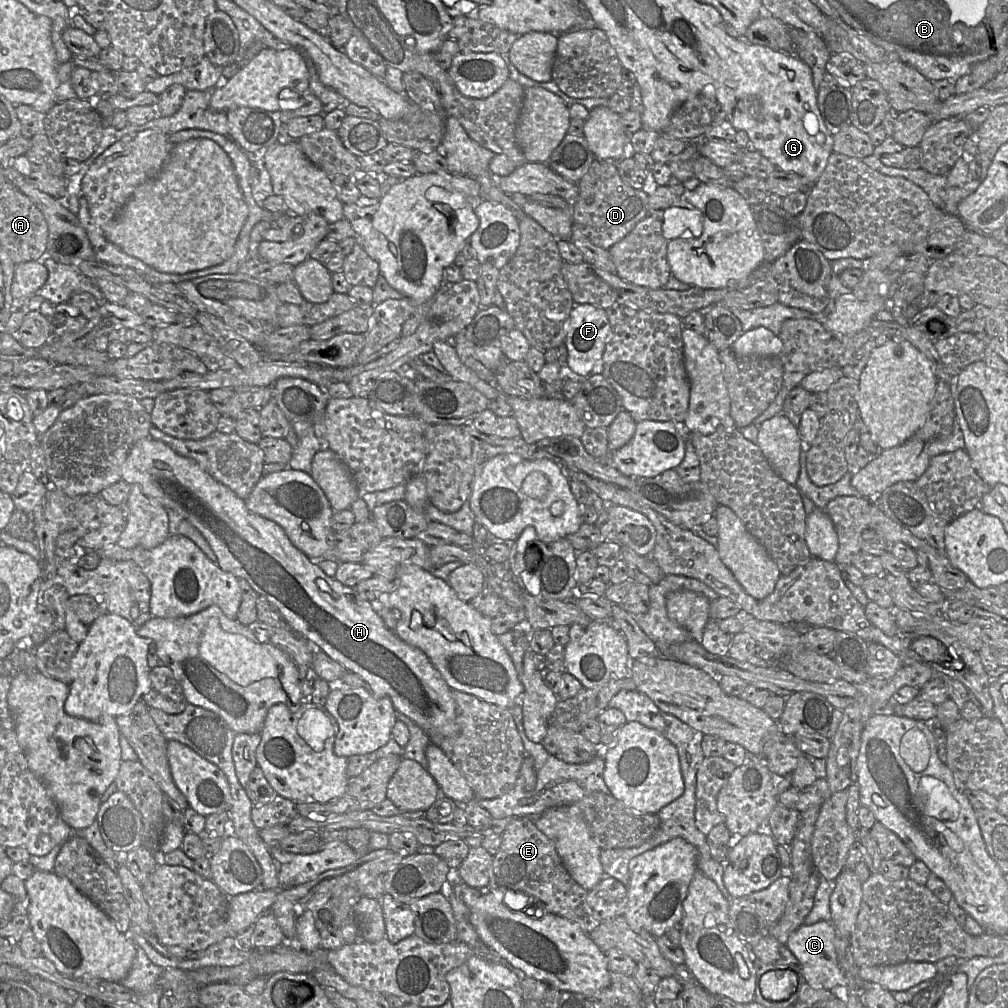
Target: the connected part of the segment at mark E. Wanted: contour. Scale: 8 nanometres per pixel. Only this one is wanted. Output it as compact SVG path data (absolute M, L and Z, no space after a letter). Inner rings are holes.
M529 817L512 818L505 828L501 835L499 851L493 856L491 879L486 890L503 891L503 902L505 894L510 890L524 893L541 904L547 912L560 915L579 924L587 934L590 934L601 923L588 904L588 891L573 880L559 857L553 842L536 827L534 820Z

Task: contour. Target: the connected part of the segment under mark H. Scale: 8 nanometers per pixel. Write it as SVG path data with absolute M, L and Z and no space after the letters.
M149 436L130 449L122 466L122 480L139 484L147 496L187 519L205 537L223 570L246 580L259 596L266 598L279 611L293 633L301 635L315 649L340 663L346 671L358 675L376 697L388 697L398 715L409 717L426 732L442 737L459 733L458 710L452 689L427 655L397 637L385 626L371 603L361 599L353 588L328 577L317 561L308 558L291 543L279 525L252 512L244 499L214 479L194 460L177 454L165 443Z

